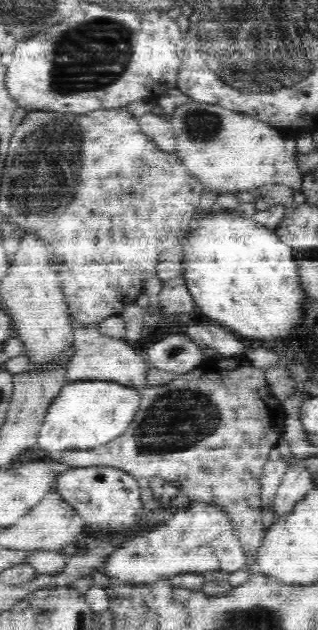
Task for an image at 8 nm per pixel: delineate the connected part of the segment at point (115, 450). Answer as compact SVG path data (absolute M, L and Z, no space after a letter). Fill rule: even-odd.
M245 356L204 359L197 367L164 385L139 389L141 408L132 425L117 438L92 449L71 447L49 453L39 447L25 448L21 456L33 454L40 460L60 463L62 466L112 466L134 477L161 476L185 492L192 502L213 504L231 521L245 557L254 556L265 534L263 500L261 500L261 473L268 453L276 446L285 427L284 410L269 392L263 379L265 368L255 367Z

